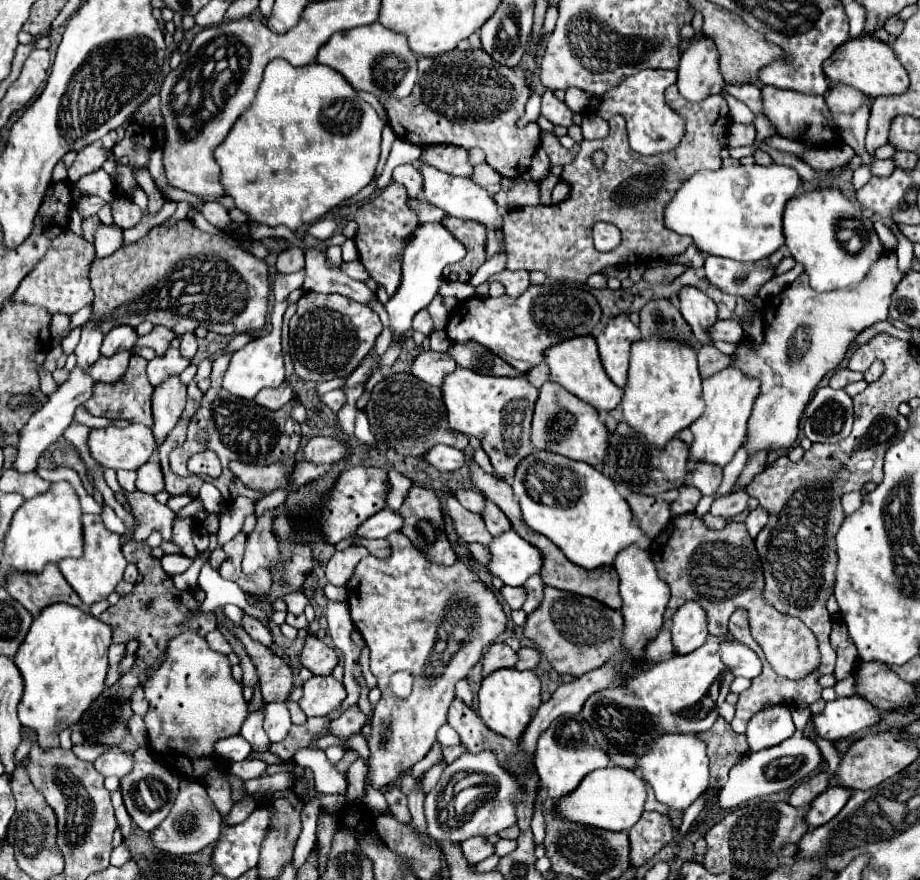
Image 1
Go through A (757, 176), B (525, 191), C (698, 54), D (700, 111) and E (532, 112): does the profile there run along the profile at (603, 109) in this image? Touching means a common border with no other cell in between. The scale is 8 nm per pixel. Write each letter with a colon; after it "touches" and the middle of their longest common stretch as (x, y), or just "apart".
A: apart
B: apart
C: touches (677, 76)
D: touches (672, 109)
E: apart

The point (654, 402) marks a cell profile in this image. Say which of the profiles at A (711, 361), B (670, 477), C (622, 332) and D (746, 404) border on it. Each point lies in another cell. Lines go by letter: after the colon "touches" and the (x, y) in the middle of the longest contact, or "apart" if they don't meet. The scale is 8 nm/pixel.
A: touches (697, 365)
B: touches (645, 437)
C: touches (629, 362)
D: touches (703, 402)

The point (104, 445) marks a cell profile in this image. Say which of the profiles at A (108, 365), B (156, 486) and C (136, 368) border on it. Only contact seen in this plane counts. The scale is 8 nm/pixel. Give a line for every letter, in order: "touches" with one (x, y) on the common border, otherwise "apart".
A: apart
B: touches (147, 461)
C: touches (142, 423)

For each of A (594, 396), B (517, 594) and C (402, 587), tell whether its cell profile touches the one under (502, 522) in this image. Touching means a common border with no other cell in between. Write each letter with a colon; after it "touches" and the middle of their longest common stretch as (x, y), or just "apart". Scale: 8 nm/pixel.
A: apart
B: apart
C: apart

